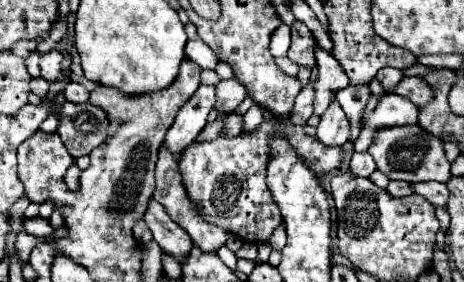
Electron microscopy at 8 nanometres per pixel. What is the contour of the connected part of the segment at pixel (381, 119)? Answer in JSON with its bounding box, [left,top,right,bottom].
[354,93,418,151]

